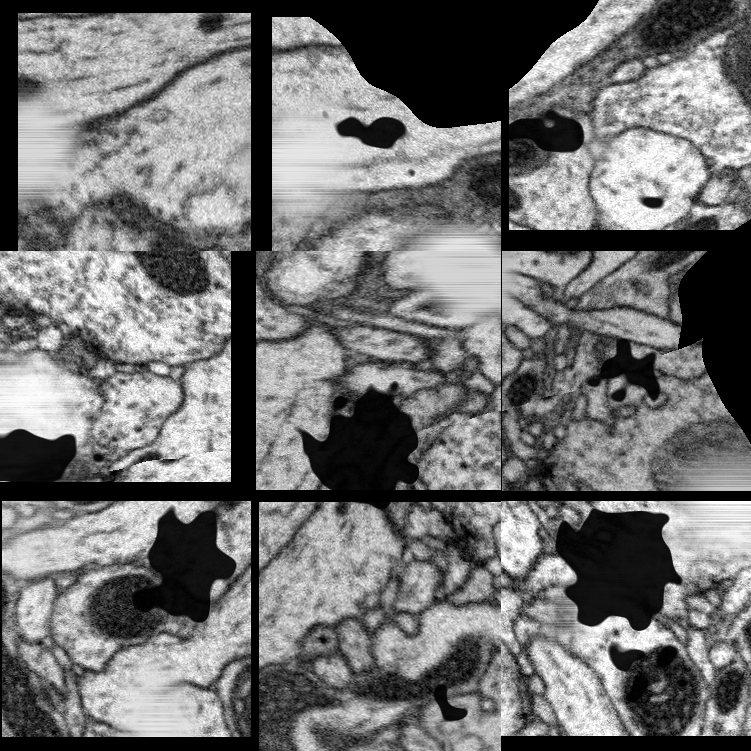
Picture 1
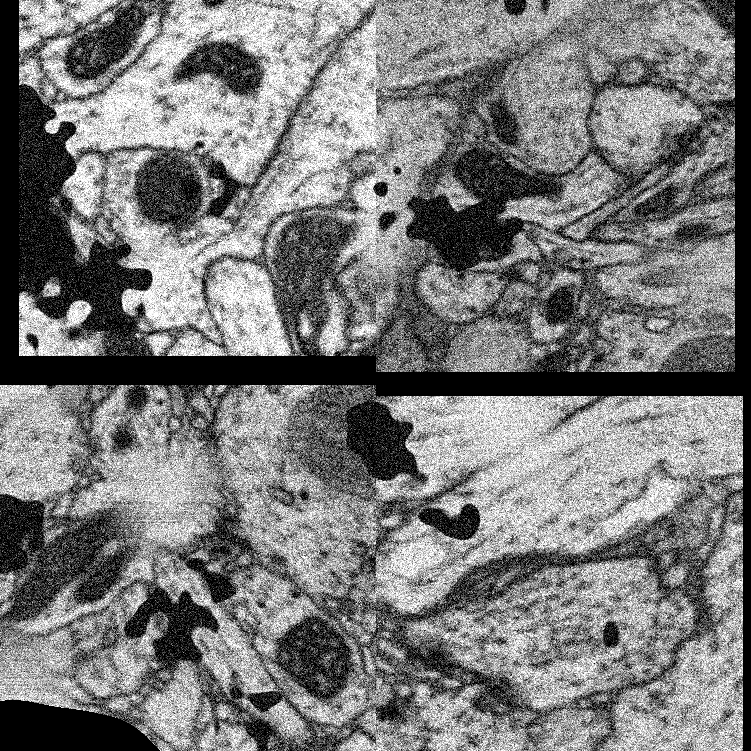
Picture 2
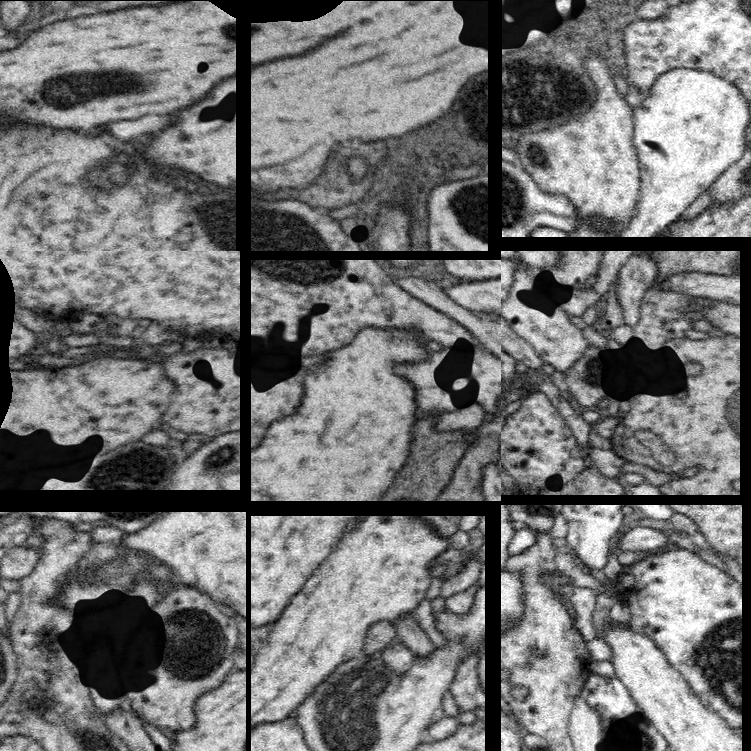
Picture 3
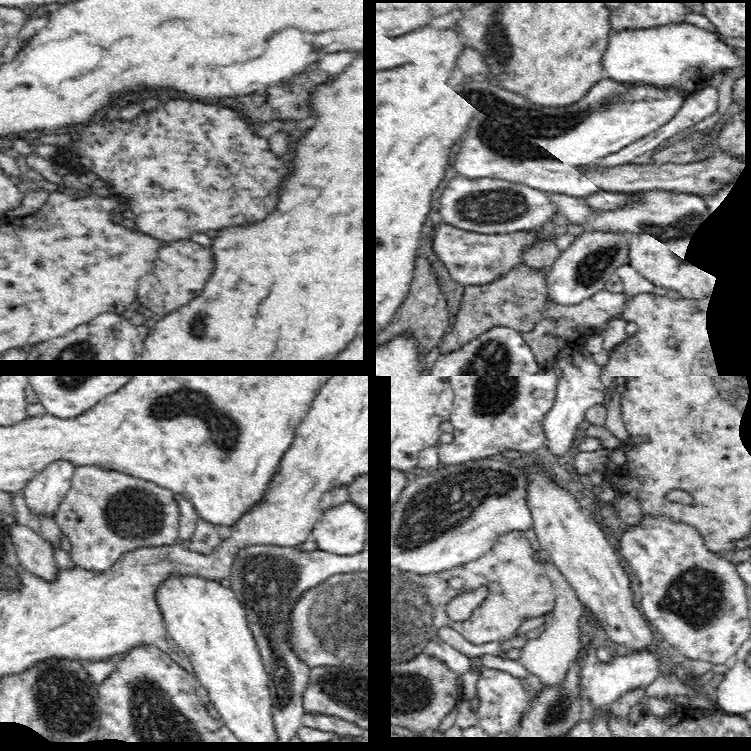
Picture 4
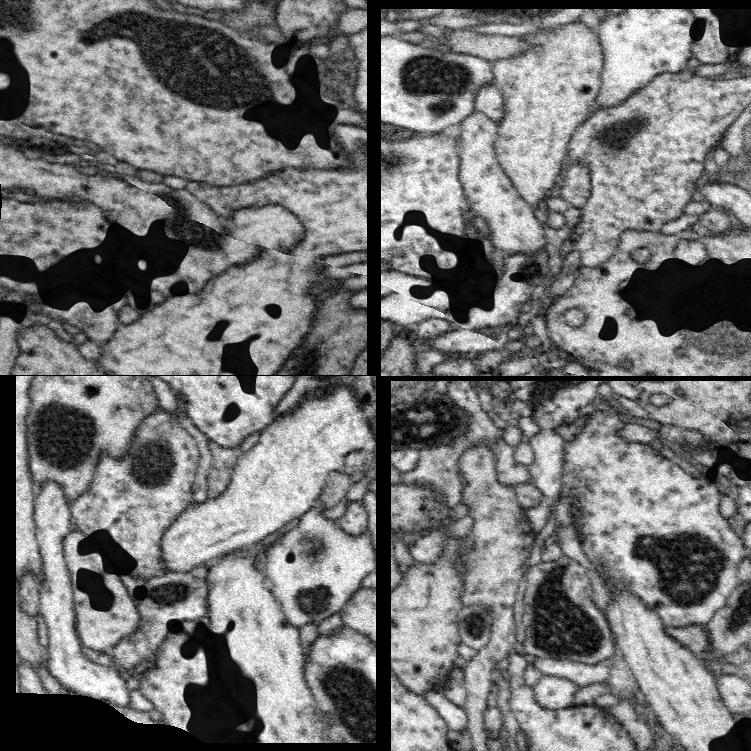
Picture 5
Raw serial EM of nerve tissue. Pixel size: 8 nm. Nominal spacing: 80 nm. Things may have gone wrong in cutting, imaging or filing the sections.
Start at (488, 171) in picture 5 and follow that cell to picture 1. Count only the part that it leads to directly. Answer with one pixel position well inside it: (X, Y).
(488, 337)

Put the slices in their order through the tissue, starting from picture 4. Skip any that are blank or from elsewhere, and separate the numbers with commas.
4, 2, 1, 3, 5

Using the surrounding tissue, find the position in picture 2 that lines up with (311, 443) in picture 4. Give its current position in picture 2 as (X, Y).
(348, 102)

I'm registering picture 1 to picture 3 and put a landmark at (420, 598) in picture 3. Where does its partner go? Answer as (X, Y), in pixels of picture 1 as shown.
(353, 605)

